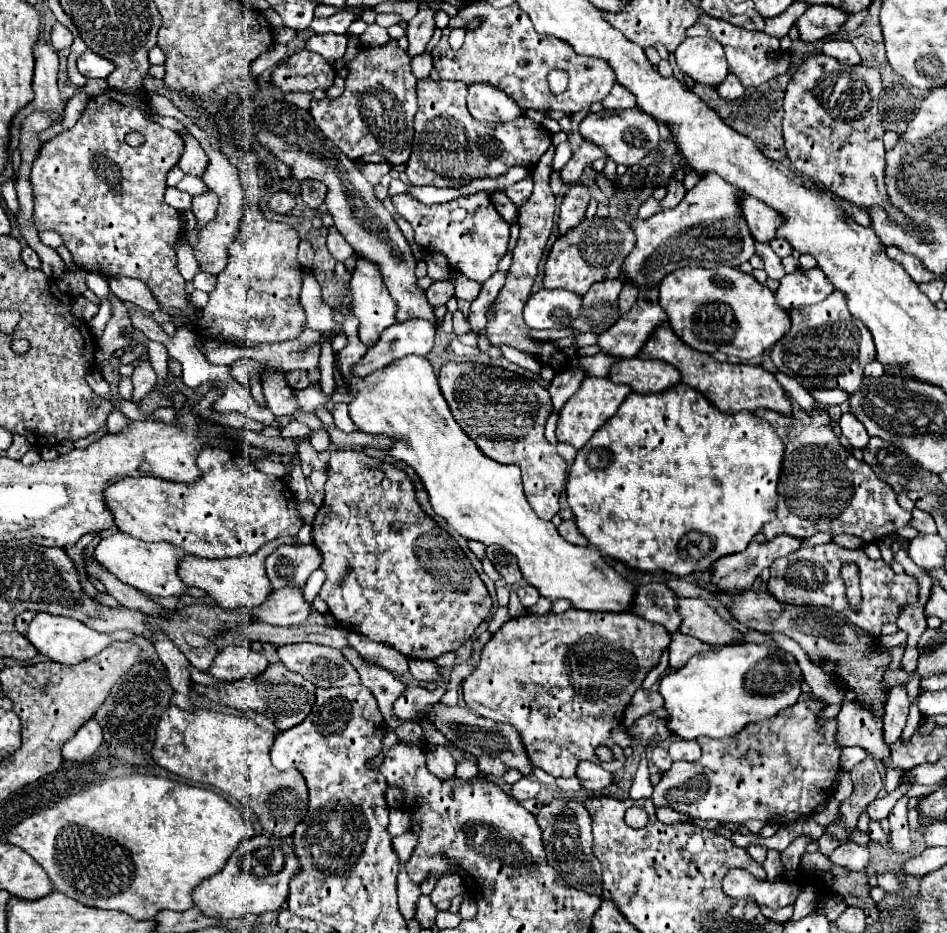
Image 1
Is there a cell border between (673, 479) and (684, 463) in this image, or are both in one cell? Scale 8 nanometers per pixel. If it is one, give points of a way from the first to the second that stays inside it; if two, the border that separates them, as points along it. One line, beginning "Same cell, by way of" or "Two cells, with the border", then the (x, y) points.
Same cell, by way of (680, 473)

